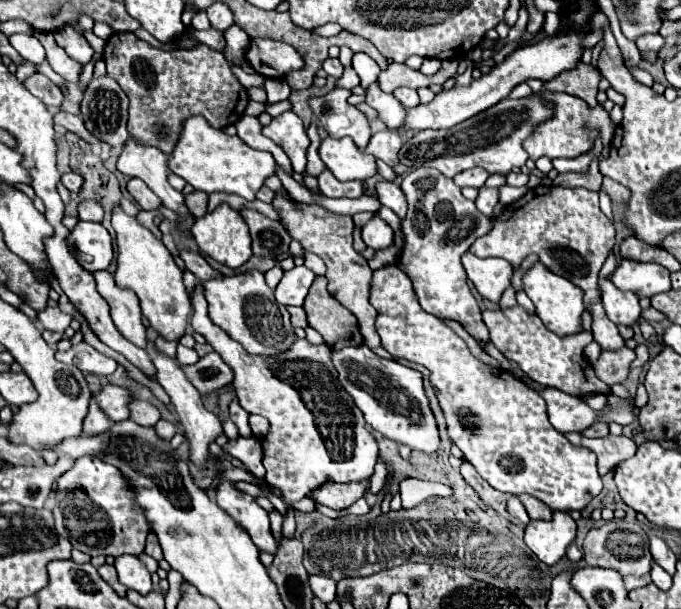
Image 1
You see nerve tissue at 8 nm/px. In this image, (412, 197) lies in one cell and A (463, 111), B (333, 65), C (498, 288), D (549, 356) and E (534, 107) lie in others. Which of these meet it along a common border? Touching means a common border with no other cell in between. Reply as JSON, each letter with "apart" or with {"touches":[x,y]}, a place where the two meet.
{"A":"apart","B":"apart","C":{"touches":[462,264]},"D":{"touches":[486,326]},"E":{"touches":[434,168]}}

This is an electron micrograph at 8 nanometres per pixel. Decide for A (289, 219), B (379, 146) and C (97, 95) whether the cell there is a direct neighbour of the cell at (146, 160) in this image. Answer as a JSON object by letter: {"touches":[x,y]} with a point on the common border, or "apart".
{"A":"apart","B":"apart","C":{"touches":[124,144]}}

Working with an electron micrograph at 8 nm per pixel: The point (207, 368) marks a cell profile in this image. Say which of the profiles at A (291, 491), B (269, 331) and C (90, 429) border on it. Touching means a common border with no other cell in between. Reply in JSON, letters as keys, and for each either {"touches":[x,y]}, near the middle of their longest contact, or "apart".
{"A":{"touches":[226,363]},"B":"apart","C":"apart"}

